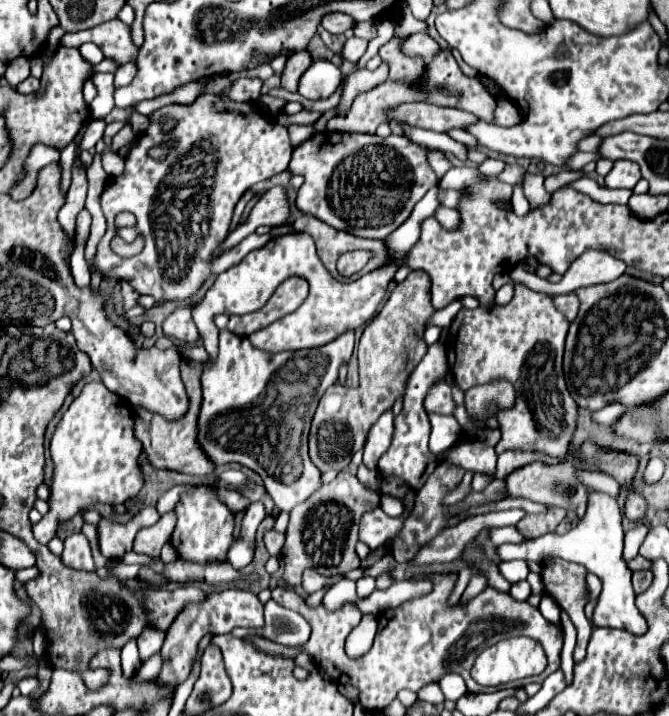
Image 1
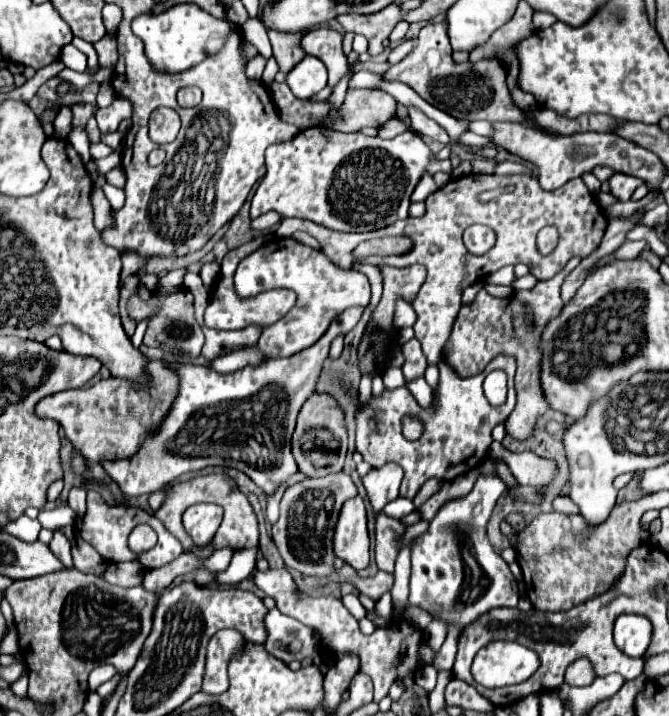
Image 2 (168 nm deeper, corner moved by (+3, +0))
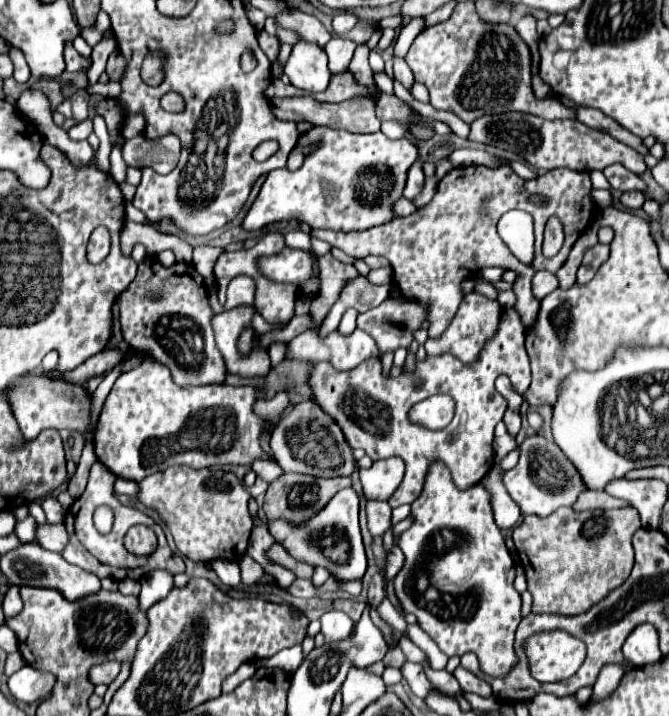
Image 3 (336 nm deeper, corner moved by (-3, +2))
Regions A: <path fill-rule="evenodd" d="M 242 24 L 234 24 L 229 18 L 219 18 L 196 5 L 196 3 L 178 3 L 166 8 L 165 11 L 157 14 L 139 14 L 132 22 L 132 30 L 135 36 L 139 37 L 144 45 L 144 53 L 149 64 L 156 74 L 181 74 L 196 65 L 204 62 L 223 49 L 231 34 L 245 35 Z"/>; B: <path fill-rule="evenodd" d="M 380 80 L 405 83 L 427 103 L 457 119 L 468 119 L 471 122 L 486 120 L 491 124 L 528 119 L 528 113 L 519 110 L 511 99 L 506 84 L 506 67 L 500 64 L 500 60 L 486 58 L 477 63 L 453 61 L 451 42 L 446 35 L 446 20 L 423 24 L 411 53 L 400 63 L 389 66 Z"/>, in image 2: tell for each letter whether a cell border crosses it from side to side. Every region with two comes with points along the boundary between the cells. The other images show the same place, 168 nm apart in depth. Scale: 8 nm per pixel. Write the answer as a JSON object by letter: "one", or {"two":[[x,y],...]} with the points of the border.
{"A":"one","B":"one"}

